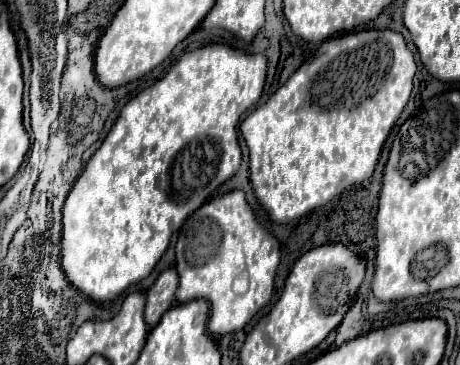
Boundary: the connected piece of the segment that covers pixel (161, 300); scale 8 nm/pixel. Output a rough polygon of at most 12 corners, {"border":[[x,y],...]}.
{"border":[[165,269],[147,291],[145,323],[155,327],[171,307],[179,285],[175,269]]}

